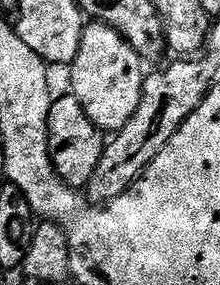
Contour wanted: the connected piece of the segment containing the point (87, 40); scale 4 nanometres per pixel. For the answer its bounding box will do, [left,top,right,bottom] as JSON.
[69,21,145,130]

